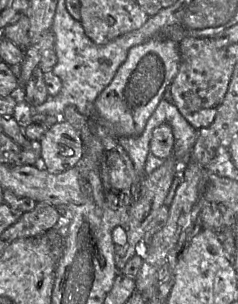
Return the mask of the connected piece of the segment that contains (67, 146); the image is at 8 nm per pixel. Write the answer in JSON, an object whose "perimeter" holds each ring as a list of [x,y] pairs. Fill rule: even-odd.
{"perimeter":[[[63,120],[52,125],[35,145],[40,153],[40,165],[51,173],[76,167],[84,154],[79,133]]]}

